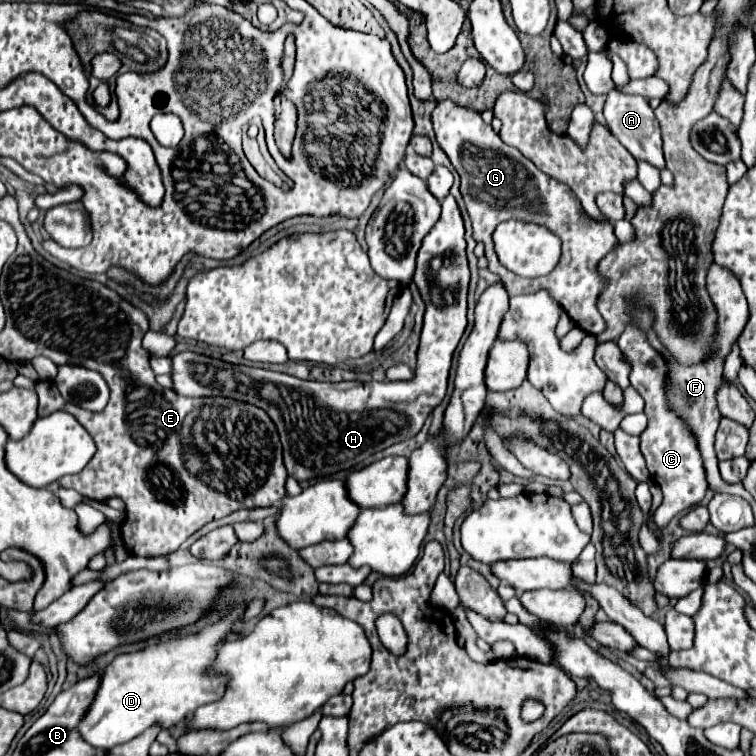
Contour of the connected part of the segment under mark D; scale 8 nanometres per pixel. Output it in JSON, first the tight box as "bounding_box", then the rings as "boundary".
{"bounding_box":[78,601,246,749],"boundary":[[[228,601],[220,611],[222,617],[194,635],[174,635],[158,641],[156,647],[118,655],[104,669],[96,699],[78,727],[82,737],[92,747],[112,749],[132,741],[152,725],[170,729],[192,717],[200,705],[222,699],[228,675],[210,675],[210,669],[216,661],[220,645],[232,633],[234,623],[244,617],[244,611],[246,605],[242,601]]]}

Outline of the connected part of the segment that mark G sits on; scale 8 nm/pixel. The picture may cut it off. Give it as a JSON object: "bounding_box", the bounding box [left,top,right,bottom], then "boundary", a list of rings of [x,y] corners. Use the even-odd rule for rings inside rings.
{"bounding_box":[432,99,618,335],"boundary":[[[442,99],[432,111],[432,125],[438,145],[460,175],[460,193],[472,221],[472,237],[476,243],[484,243],[490,273],[500,277],[500,283],[510,295],[528,295],[546,289],[566,309],[570,319],[578,323],[576,327],[580,327],[588,335],[602,333],[606,325],[596,307],[596,301],[600,297],[600,291],[604,289],[604,279],[596,273],[596,263],[618,243],[612,225],[590,219],[568,185],[548,177],[516,147],[506,145],[500,135],[482,121],[478,111],[460,107],[450,99]],[[504,219],[532,221],[560,237],[562,255],[550,275],[538,279],[522,279],[514,273],[504,273],[502,265],[498,265],[492,245],[492,231]]]}

